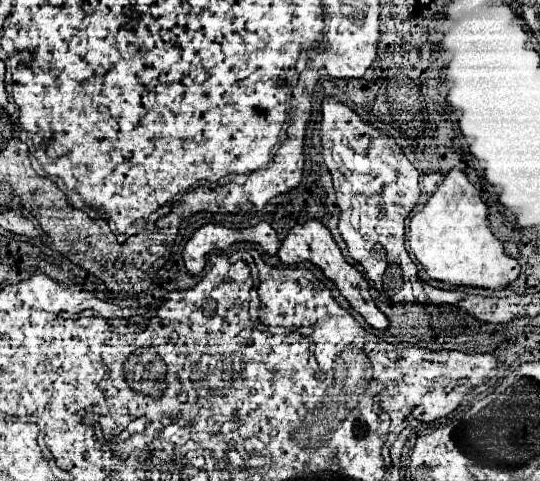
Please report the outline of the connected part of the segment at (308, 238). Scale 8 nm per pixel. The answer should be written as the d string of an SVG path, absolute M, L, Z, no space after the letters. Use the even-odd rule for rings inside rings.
M314 217L314 219L308 219L306 223L302 223L302 225L294 225L294 227L288 231L286 239L282 241L280 251L278 251L278 257L280 257L282 263L290 263L290 265L292 265L292 263L302 263L302 261L312 261L314 265L318 265L318 267L324 271L324 275L326 275L328 279L332 279L332 281L336 283L336 287L340 289L340 293L350 301L350 305L352 305L372 327L376 327L376 329L386 329L386 327L388 327L386 315L376 307L376 303L374 303L372 297L370 297L370 285L368 285L368 281L364 279L364 275L362 275L354 265L350 265L350 263L346 261L346 257L342 255L342 249L340 249L338 243L334 241L330 229L326 229L326 225L324 225L320 219Z

